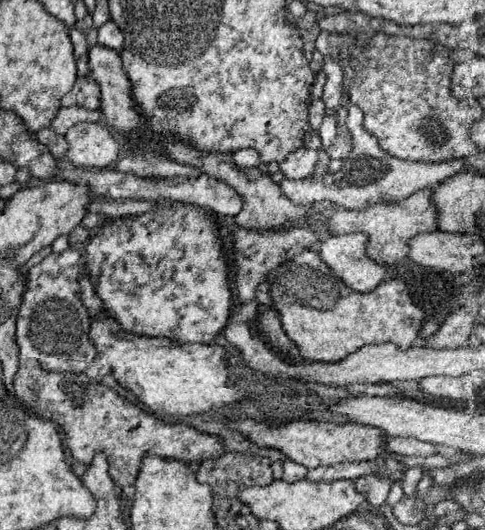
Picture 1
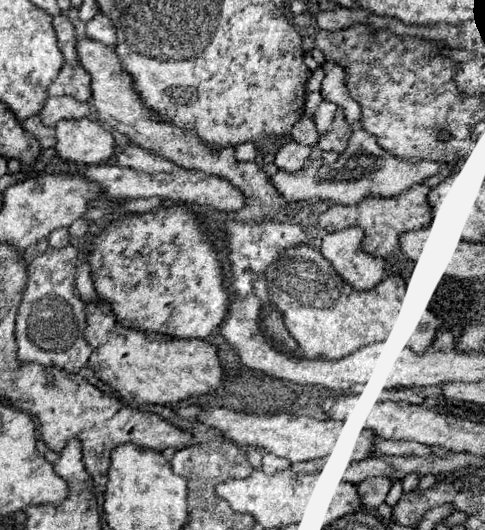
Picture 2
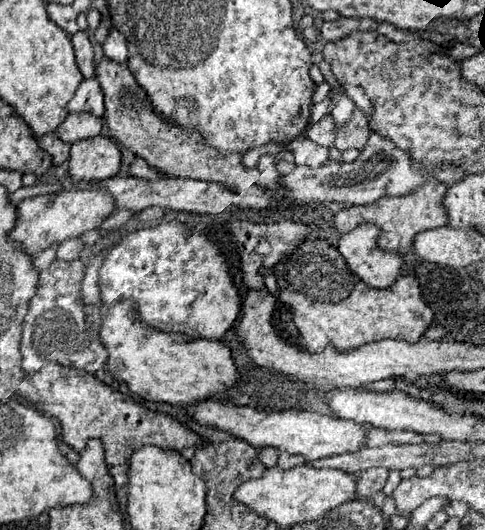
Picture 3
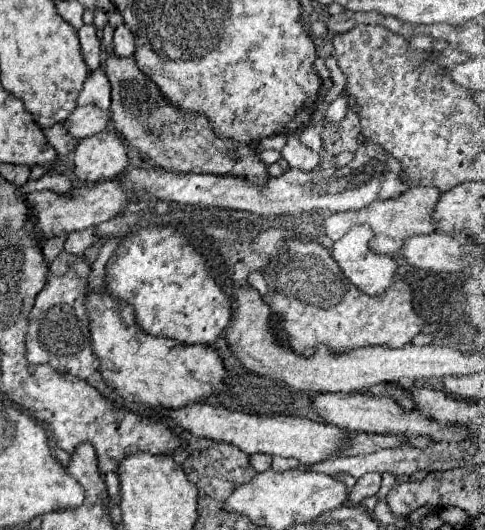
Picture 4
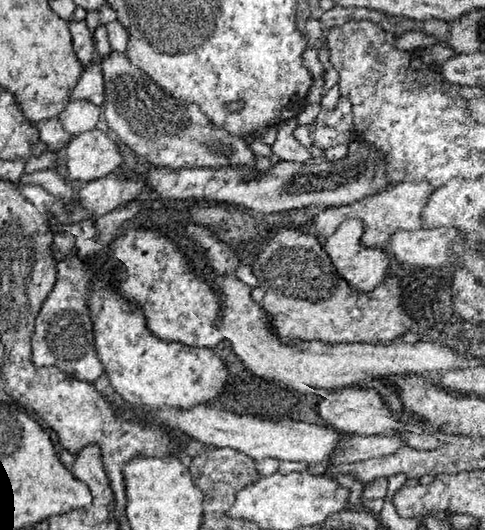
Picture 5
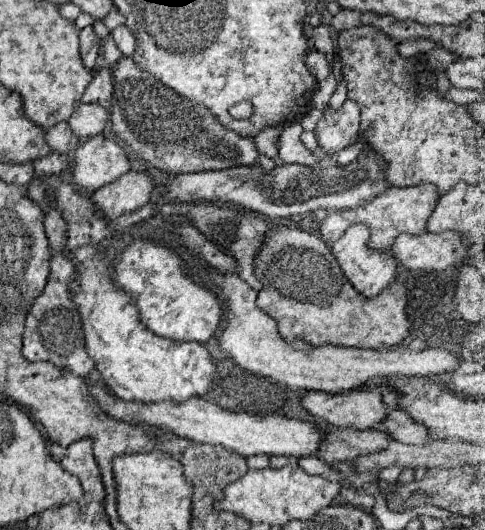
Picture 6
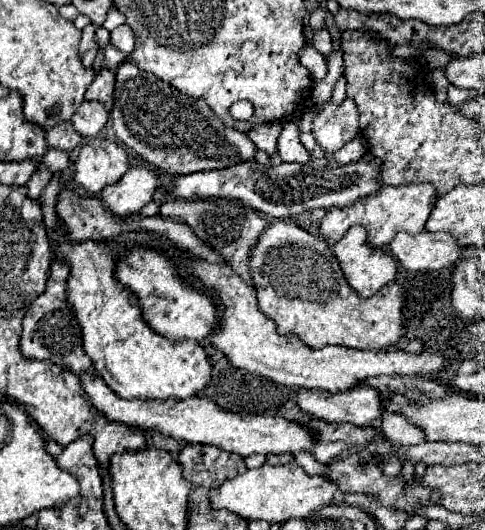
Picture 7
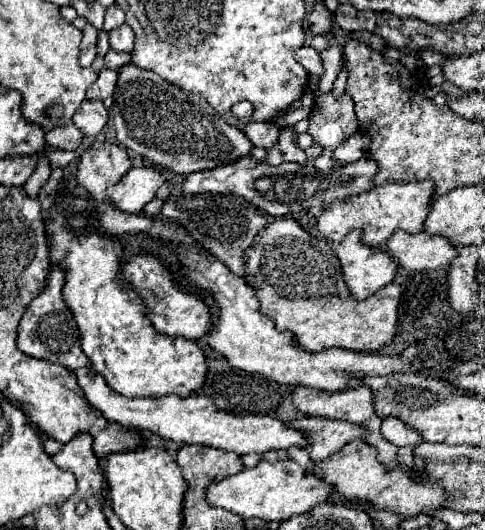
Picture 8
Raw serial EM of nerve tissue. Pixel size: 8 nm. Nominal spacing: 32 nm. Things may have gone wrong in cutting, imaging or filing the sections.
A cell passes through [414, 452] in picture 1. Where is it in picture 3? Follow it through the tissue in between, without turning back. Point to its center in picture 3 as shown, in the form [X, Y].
[378, 438]

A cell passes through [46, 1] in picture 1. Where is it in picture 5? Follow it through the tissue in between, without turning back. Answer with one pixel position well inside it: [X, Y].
[65, 7]

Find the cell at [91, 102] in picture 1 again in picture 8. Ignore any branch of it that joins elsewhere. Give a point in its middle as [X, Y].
[104, 89]

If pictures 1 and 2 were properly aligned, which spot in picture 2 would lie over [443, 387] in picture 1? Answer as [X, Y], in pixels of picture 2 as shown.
[461, 394]

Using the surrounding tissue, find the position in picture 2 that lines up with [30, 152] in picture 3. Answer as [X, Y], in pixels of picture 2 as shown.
[14, 135]

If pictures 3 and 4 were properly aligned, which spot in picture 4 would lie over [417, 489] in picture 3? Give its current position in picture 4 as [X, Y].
[411, 495]

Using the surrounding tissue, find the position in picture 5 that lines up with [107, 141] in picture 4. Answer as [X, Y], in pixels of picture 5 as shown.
[100, 137]

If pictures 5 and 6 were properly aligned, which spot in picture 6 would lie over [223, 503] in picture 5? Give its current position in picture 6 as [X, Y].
[216, 499]

